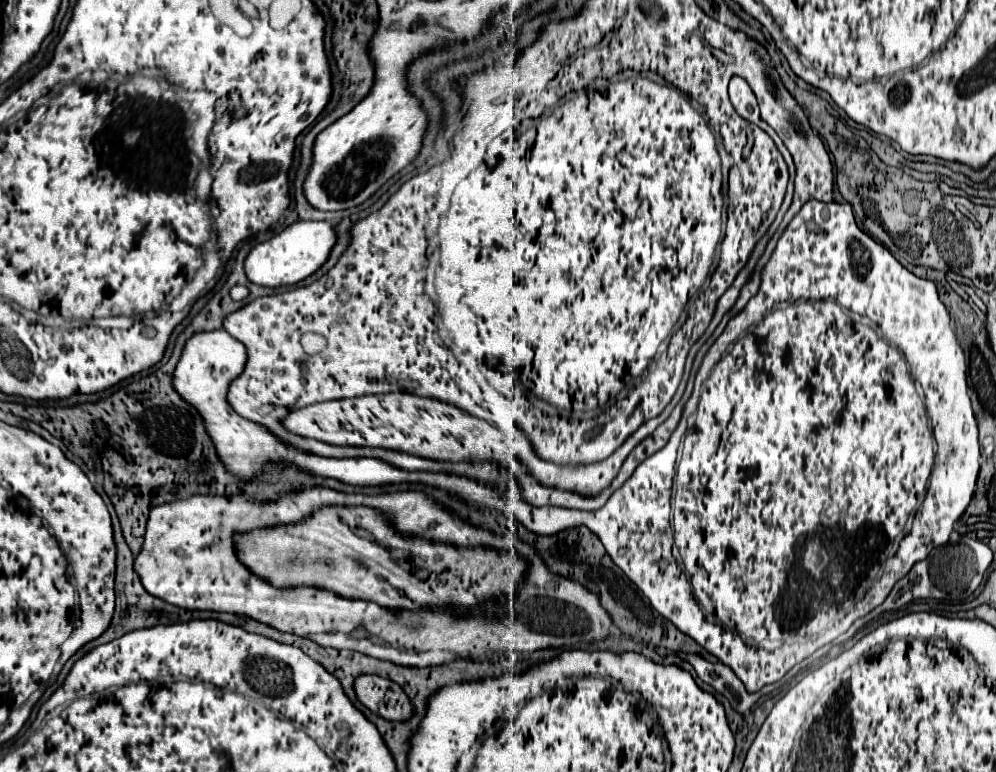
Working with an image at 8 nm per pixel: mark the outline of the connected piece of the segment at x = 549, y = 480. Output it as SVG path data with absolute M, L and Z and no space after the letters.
M656 417L650 419L650 421L646 421L644 427L640 427L640 429L638 429L616 453L612 453L606 461L596 463L596 465L588 465L588 467L552 467L552 463L540 461L540 459L534 455L532 447L528 447L526 441L524 441L524 443L514 443L514 453L516 453L516 459L520 459L520 463L528 469L528 473L530 473L540 485L544 485L544 487L554 487L554 489L560 489L560 491L572 491L572 493L578 493L578 495L584 495L584 497L594 497L594 495L598 495L602 489L606 489L606 487L612 483L612 479L618 475L620 467L624 465L626 457L630 455L630 451L632 451L638 443L642 443L646 437L650 437L660 423L662 423L662 419L658 421Z

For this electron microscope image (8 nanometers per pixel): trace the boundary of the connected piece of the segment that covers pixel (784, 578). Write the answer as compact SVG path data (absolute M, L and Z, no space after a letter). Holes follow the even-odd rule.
M808 201L804 207L802 207L802 211L792 219L792 223L786 227L786 231L784 231L784 235L780 237L780 241L778 241L778 245L776 245L776 251L774 251L774 255L770 257L770 261L768 261L768 265L766 265L766 269L762 271L762 285L760 285L760 291L758 291L758 295L756 297L752 297L750 301L748 301L748 305L744 307L744 311L742 313L738 313L730 323L728 323L728 327L724 329L724 333L716 339L716 343L710 347L710 351L706 353L706 357L704 357L704 363L702 363L702 367L700 367L700 371L698 371L698 375L696 375L696 385L694 385L694 393L692 393L692 397L690 397L690 401L686 403L686 407L684 407L684 413L682 413L682 421L680 421L680 425L676 427L676 431L672 433L672 437L670 437L670 441L666 443L666 447L662 447L660 451L656 451L652 457L648 457L644 463L640 463L638 465L638 469L634 471L634 475L618 489L618 491L614 491L614 495L608 499L608 503L600 509L600 511L596 511L596 513L586 513L586 511L574 511L574 509L562 509L562 507L540 507L540 509L536 509L536 507L530 507L530 505L526 505L526 503L522 503L522 499L520 499L520 489L518 489L518 483L516 483L516 479L510 479L510 489L507 489L504 492L498 491L494 487L487 486L483 483L479 483L477 481L468 481L468 479L464 479L464 477L450 477L450 475L440 475L440 473L431 473L431 472L408 472L408 471L396 471L396 467L388 467L388 463L384 463L384 461L378 461L378 459L320 459L320 457L312 457L312 455L304 455L304 453L300 453L300 451L292 451L292 447L288 445L284 445L280 439L276 439L272 433L268 433L264 427L256 427L256 423L248 423L246 419L240 419L240 415L232 415L232 411L228 411L228 407L224 407L224 387L228 387L228 383L234 379L234 375L240 375L240 371L242 371L242 367L244 367L244 345L242 343L236 343L236 339L232 339L226 331L222 331L222 329L218 329L218 331L200 331L200 333L194 333L188 341L186 341L186 345L184 345L184 349L182 349L182 355L180 355L180 361L178 361L178 365L176 365L176 369L174 369L174 373L172 373L172 389L200 415L200 419L202 419L202 423L204 423L204 429L206 429L206 433L208 433L208 437L212 439L212 445L214 445L214 449L216 449L216 455L218 455L218 459L220 459L220 463L224 465L224 469L226 469L226 473L230 475L230 477L234 477L234 479L238 479L238 481L242 481L242 483L250 483L250 481L256 481L256 479L260 479L260 463L280 463L280 465L286 465L286 467L290 467L290 465L294 465L300 473L308 473L308 475L314 475L314 477L322 477L322 479L336 479L336 481L340 481L340 483L346 483L346 485L364 485L364 487L372 487L372 485L394 485L394 483L422 483L422 485L430 485L430 487L438 487L438 489L442 489L442 491L446 491L448 495L454 495L454 497L458 497L458 499L462 499L462 501L466 501L466 503L470 503L470 505L478 505L480 509L484 509L484 511L492 511L492 509L498 509L498 511L502 511L504 515L508 515L508 511L528 529L528 531L532 531L532 533L536 533L536 535L556 535L556 533L560 533L560 531L566 531L566 529L572 529L572 527L580 527L580 525L586 525L592 533L596 533L598 535L598 539L602 541L602 545L604 549L606 549L606 553L612 557L612 561L628 575L628 579L632 579L634 583L636 583L636 587L650 599L650 603L652 603L652 607L662 615L662 617L666 617L668 621L672 621L682 633L686 633L686 635L690 635L698 645L702 645L708 653L712 653L712 655L716 655L724 665L728 665L728 667L732 667L732 671L740 677L740 681L746 685L746 689L748 691L758 691L760 687L764 687L764 685L768 685L768 683L776 683L776 681L780 681L796 663L800 663L800 661L804 661L806 657L810 657L816 649L820 649L820 647L824 647L826 643L832 643L838 635L842 635L844 631L848 631L848 627L858 619L858 617L862 617L862 615L866 615L866 613L870 613L874 607L878 607L886 597L888 597L888 593L890 593L890 589L894 587L894 583L898 581L898 579L902 579L908 571L910 571L910 567L916 563L916 561L922 561L922 559L926 559L926 555L934 549L934 547L938 547L938 545L944 545L946 541L948 541L948 537L950 537L950 533L952 533L952 529L954 529L954 523L960 519L960 515L966 511L966 507L968 507L968 503L970 503L970 499L972 499L972 493L974 493L974 487L976 487L976 481L978 478L978 473L980 470L980 444L979 444L979 433L978 433L978 426L976 422L976 418L974 415L974 411L972 405L970 405L970 397L968 397L968 383L966 383L966 367L964 367L964 353L960 351L960 345L956 343L956 335L954 335L954 329L952 329L952 325L950 325L950 315L948 315L948 311L946 311L946 307L944 307L944 303L938 299L938 291L936 291L936 285L932 283L932 281L928 281L928 279L920 279L920 277L916 277L914 273L910 273L904 265L900 265L892 255L890 255L890 251L886 249L886 247L882 247L880 243L876 243L870 235L866 235L858 225L856 225L856 221L854 221L854 215L852 215L852 207L848 205L848 203L822 203L822 201ZM826 299L834 299L834 301L838 301L838 303L814 303L814 301L826 301ZM780 301L788 301L790 305L786 307L786 309L774 309L774 305L776 303L780 303ZM842 307L848 307L850 311L854 311L854 313L858 313L858 315L864 315L864 317L868 317L870 321L874 321L878 327L880 327L880 331L882 331L882 335L884 335L884 339L892 345L892 347L888 347L888 343L884 343L884 339L880 339L880 333L876 333L872 327L868 327L868 325L862 325L862 323L852 323L850 321L850 317L842 311ZM734 339L738 339L736 343L734 343L734 347L732 347L732 353L730 355L726 355L724 359L722 359L722 355L724 355L724 351L726 351L726 345L730 345ZM696 411L696 421L694 421L694 425L692 427L688 427L688 431L686 431L686 421L688 421L688 417L692 415ZM684 437L684 441L682 441L682 459L680 459L680 463L678 463L677 467L677 453L680 446L680 439ZM914 514L914 523L912 523L912 529L910 529L910 533L908 535L904 535L904 539L900 541L900 547L898 547L898 551L892 555L892 557L880 557L880 553L882 551L886 551L888 549L888 543L892 541L892 537L896 537L902 529L904 529L904 525L906 525L906 519L910 515ZM826 563L840 563L838 567L832 567L832 571L830 573L826 573ZM705 612L711 612L713 616L717 618L715 624L708 623L706 621L706 617L704 617Z

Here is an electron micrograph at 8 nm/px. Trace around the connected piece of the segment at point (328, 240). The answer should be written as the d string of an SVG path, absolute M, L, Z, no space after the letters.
M296 221L272 239L252 247L252 251L244 259L244 273L252 283L264 287L294 285L312 275L328 259L334 243L334 225L330 225L328 221Z

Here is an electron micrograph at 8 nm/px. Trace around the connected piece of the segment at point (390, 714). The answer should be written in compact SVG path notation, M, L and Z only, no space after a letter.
M358 675L354 679L354 691L356 691L356 697L358 701L368 707L372 713L378 713L380 717L384 719L390 719L390 721L404 721L412 715L412 705L408 705L408 697L404 695L402 687L396 685L394 681L390 679L384 679L380 675Z

